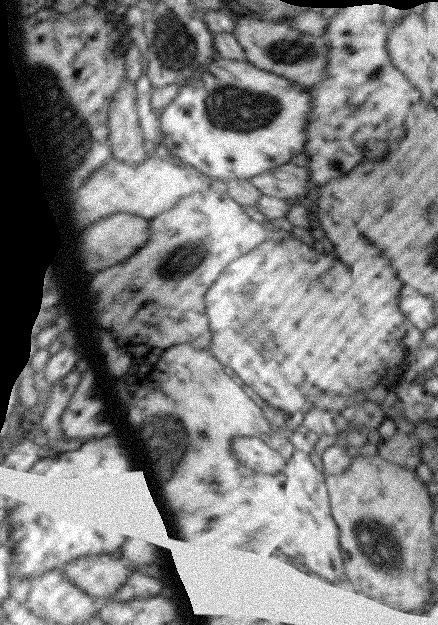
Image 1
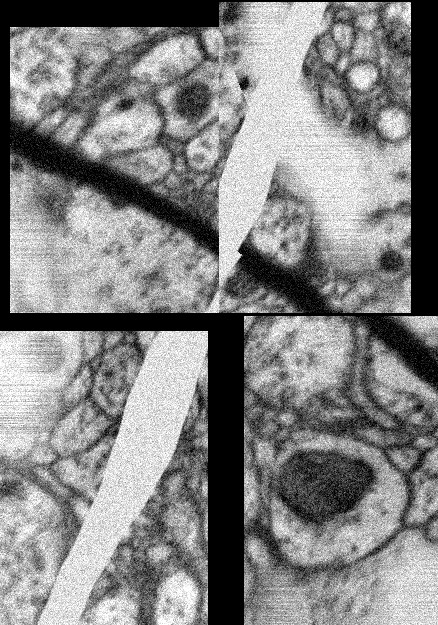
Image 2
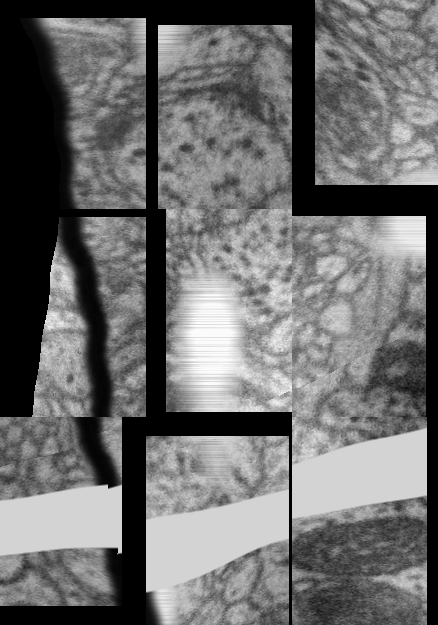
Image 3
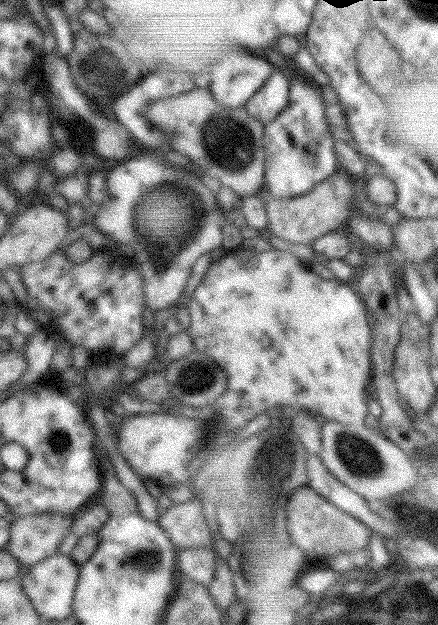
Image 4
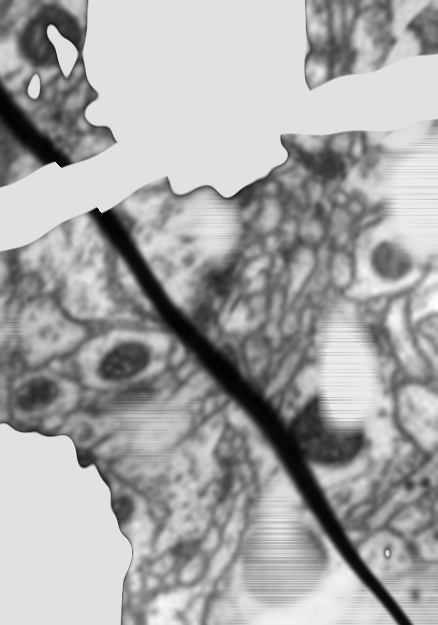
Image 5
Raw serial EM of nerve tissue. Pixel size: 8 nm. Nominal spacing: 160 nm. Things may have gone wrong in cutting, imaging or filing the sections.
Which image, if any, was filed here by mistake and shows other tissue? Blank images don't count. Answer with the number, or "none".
3

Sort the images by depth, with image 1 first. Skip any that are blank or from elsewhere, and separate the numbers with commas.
1, 4, 2, 5

